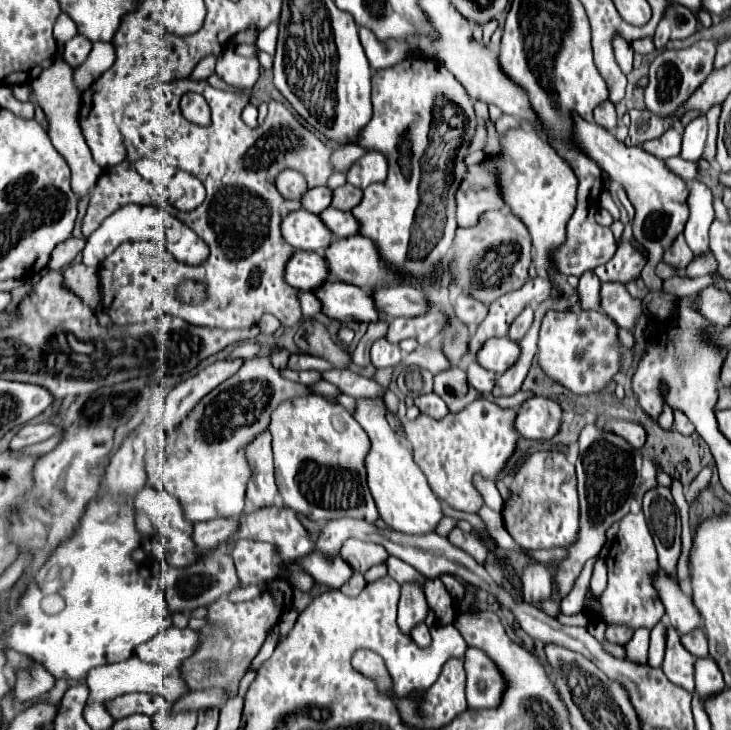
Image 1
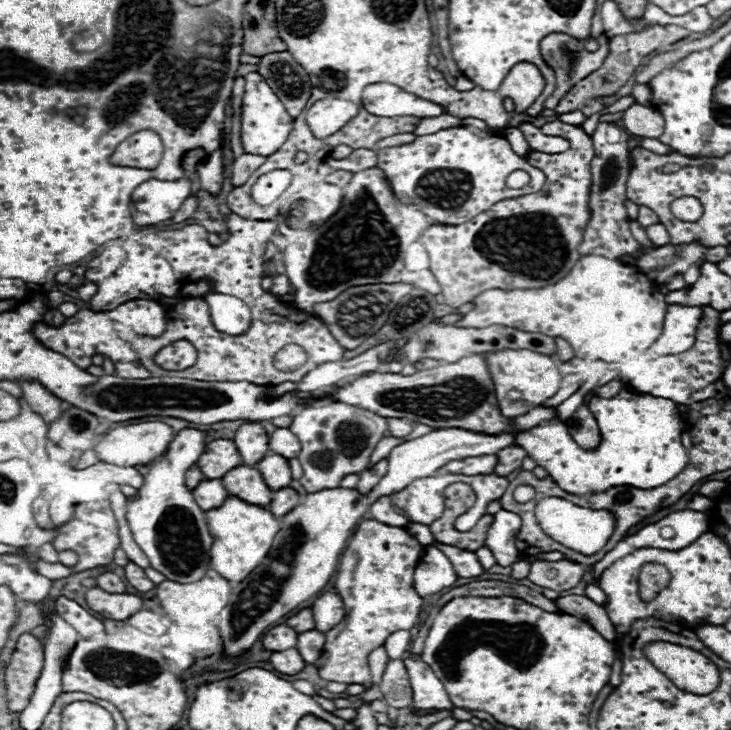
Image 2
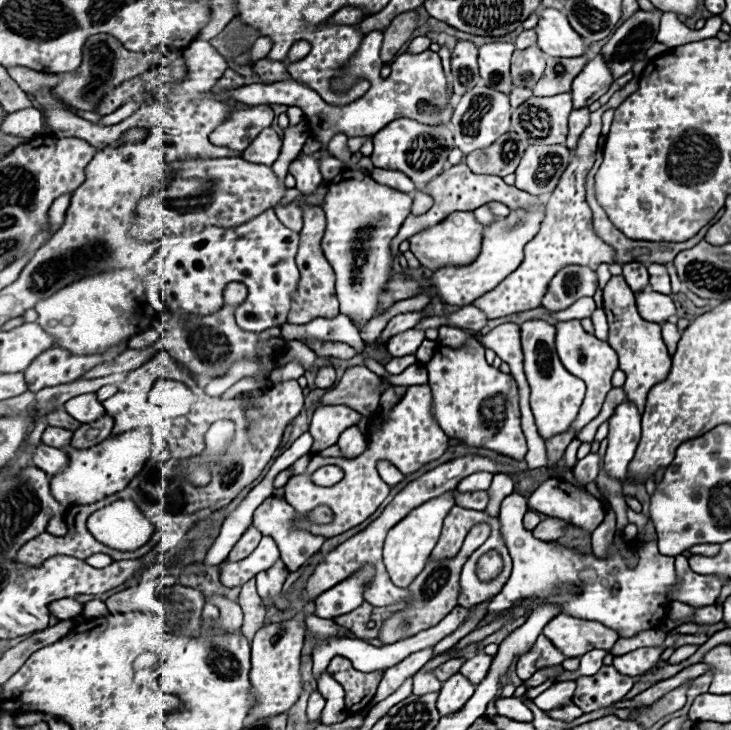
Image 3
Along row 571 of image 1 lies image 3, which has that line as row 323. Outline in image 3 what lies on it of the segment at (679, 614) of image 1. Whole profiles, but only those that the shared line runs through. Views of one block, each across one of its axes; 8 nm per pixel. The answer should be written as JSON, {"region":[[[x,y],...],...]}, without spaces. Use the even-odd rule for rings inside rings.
{"region":[[[650,288],[636,292],[636,308],[644,320],[658,322],[658,324],[666,322],[670,316],[676,314],[676,306],[672,298],[666,294],[658,294]]]}

